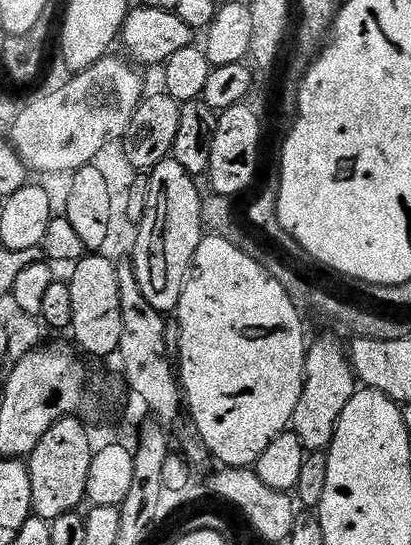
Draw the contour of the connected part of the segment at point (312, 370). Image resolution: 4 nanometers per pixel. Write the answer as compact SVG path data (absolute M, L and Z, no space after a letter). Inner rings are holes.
M321 338L305 351L303 396L299 396L299 404L295 404L291 430L299 436L306 451L328 451L339 416L343 416L343 408L347 408L359 389L359 379L353 373L350 360L346 347L344 350L333 338Z

